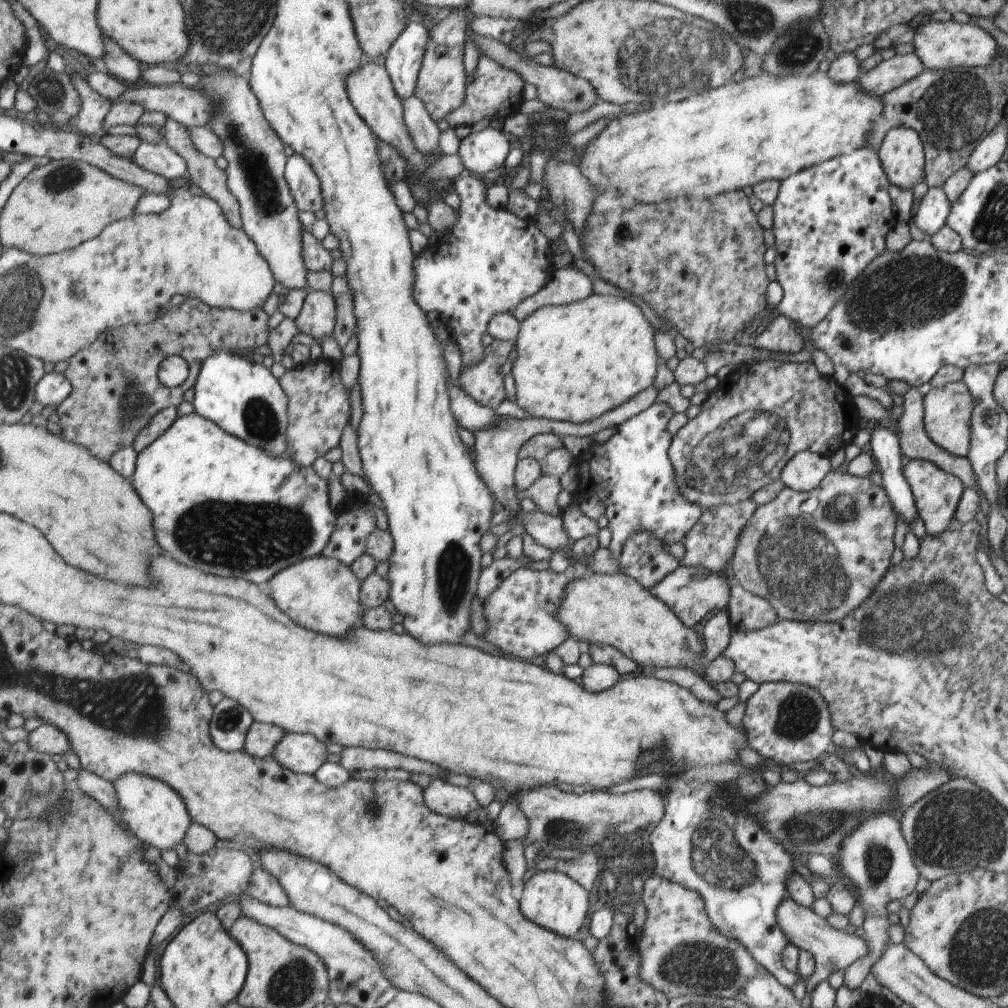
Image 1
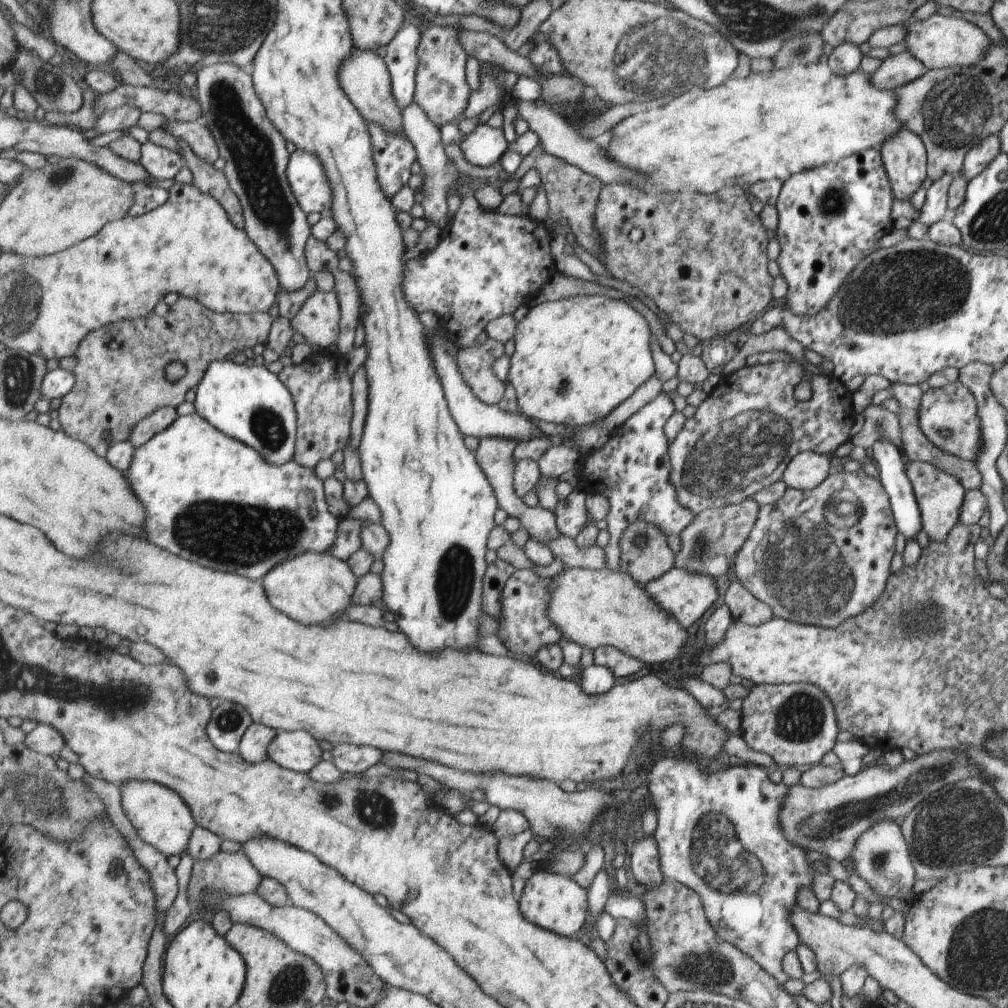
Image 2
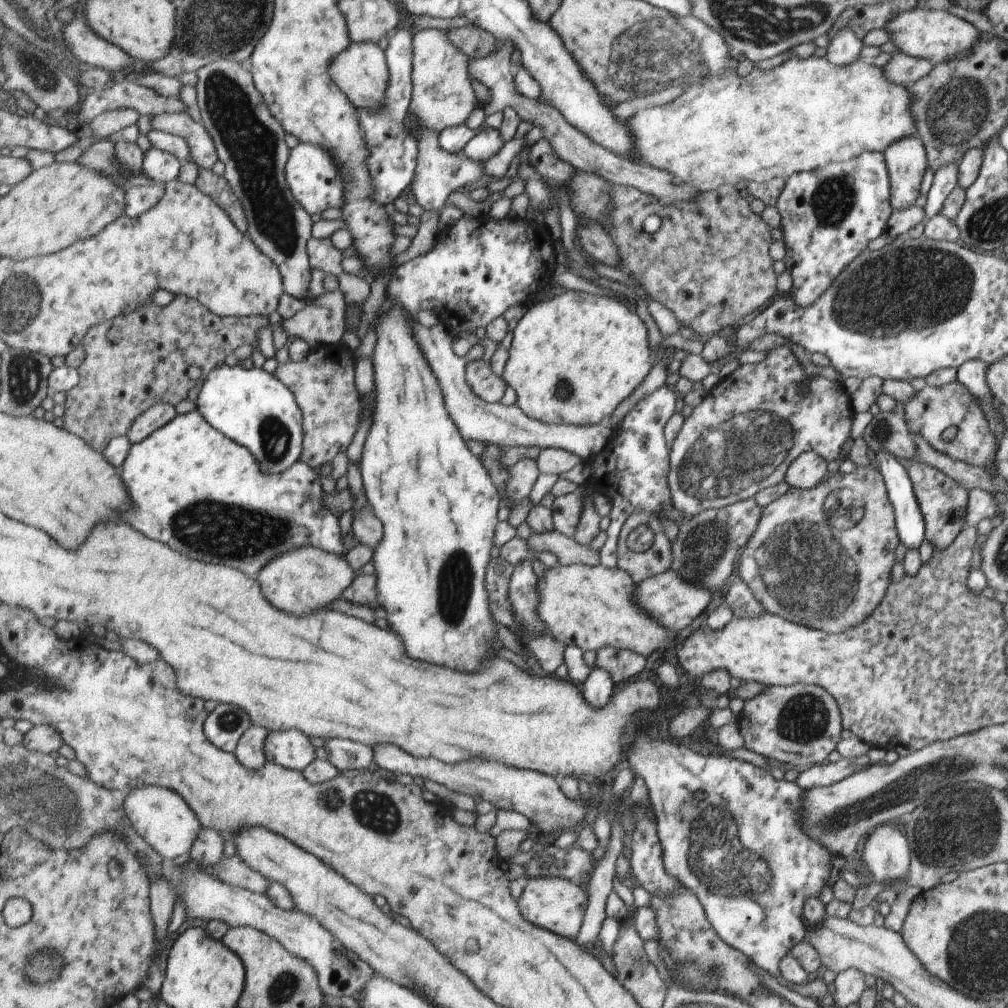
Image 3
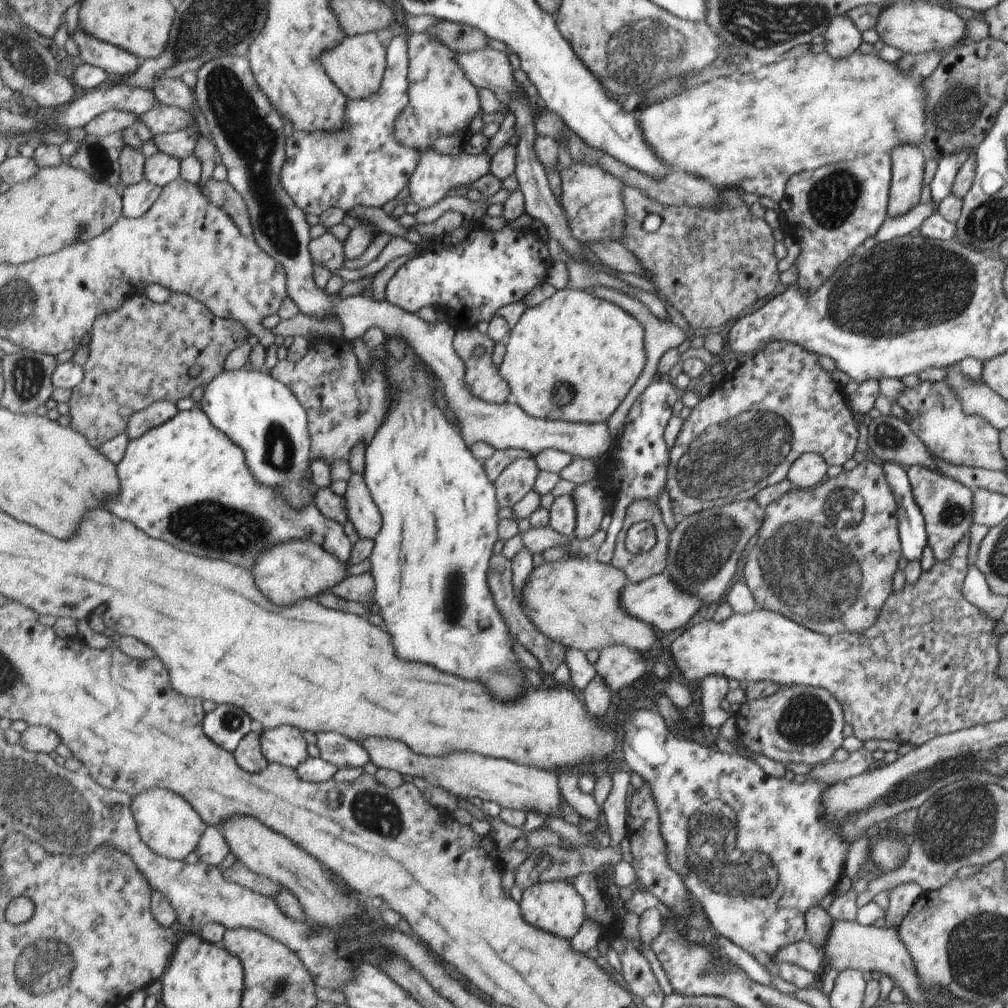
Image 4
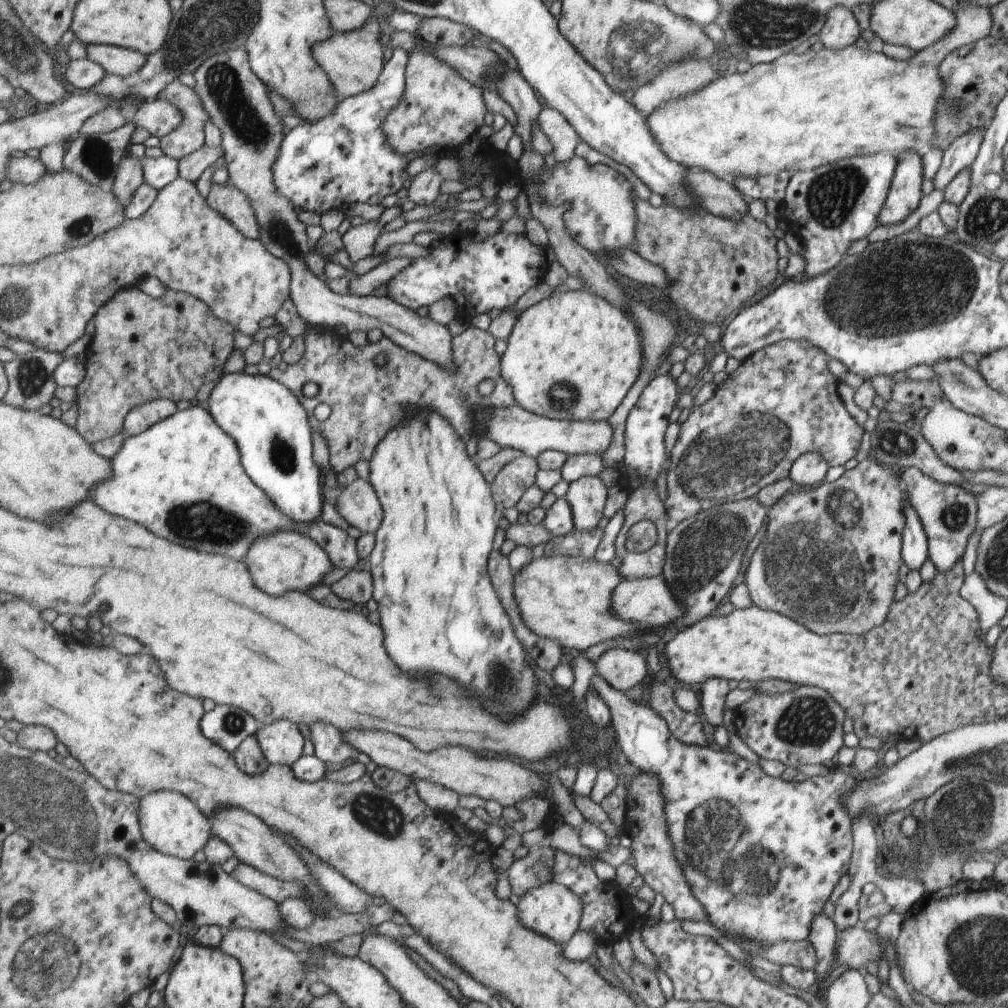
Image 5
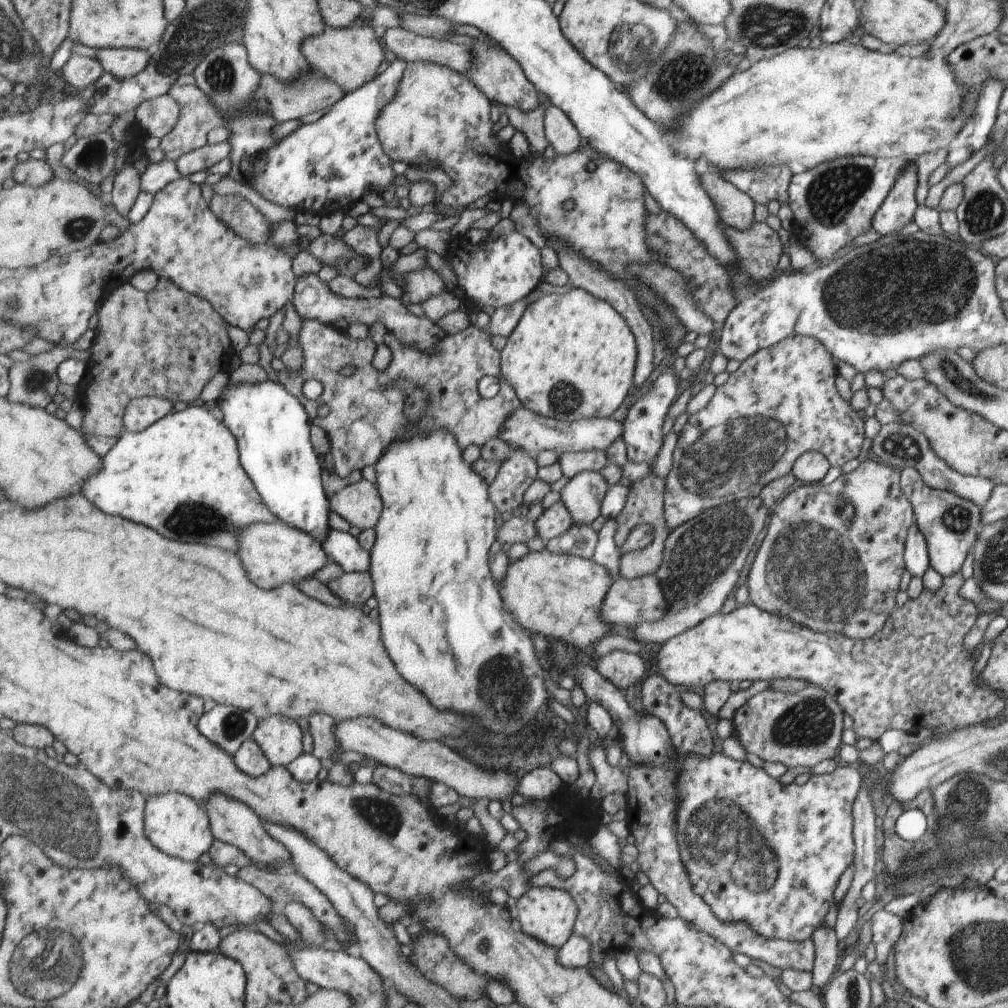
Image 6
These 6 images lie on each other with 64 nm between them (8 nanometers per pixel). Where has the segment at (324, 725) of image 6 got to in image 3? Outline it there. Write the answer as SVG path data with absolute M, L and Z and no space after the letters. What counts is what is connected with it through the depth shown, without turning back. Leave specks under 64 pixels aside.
M334 738L325 742L328 760L331 761L341 773L354 773L365 770L371 762L372 748L349 739Z

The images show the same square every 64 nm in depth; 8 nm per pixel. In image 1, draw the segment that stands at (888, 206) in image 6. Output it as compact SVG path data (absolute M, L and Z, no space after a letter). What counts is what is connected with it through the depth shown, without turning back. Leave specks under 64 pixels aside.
M897 125L884 134L876 152L889 182L911 189L924 175L924 149L919 134L912 128Z

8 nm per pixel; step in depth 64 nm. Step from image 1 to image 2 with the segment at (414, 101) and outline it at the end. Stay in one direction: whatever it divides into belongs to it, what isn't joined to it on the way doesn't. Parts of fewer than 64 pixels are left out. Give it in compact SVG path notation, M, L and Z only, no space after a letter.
M411 102L402 112L403 134L407 137L407 140L412 144L412 147L417 153L418 172L416 174L415 185L423 196L420 202L424 212L423 218L431 225L435 225L440 230L443 230L449 223L445 198L449 196L451 186L460 173L455 168L453 162L447 160L447 157L443 153L444 146L441 143L439 128L427 118L423 109L419 108L418 104Z

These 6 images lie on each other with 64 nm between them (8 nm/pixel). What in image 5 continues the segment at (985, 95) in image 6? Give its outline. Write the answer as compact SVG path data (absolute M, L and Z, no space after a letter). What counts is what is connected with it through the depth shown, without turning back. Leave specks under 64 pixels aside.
M983 131L965 133L944 150L941 162L932 178L933 191L941 191L951 182L951 179L963 168L969 167L976 157Z

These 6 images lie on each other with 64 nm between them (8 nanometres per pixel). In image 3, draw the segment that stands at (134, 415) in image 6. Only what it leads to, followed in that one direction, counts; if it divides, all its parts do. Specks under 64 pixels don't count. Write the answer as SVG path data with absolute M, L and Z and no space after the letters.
M171 403L156 404L155 407L151 407L148 411L145 411L139 419L133 423L132 430L129 431L128 437L132 444L143 443L145 439L148 439L155 431L159 431L166 424L175 420L177 416L177 410L175 405Z

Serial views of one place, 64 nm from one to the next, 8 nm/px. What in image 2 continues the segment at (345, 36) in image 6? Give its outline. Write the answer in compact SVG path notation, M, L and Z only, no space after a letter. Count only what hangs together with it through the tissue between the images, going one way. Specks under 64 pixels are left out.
M354 48L354 54L342 63L340 83L366 122L378 124L386 133L393 135L403 132L403 112L392 95L388 67L375 51L360 51Z

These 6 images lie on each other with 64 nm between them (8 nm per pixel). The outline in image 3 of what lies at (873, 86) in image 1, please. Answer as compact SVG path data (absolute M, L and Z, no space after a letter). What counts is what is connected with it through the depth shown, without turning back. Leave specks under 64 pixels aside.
M898 51L893 53L881 68L885 80L894 85L908 87L911 83L924 77L933 66L923 59L909 57Z

